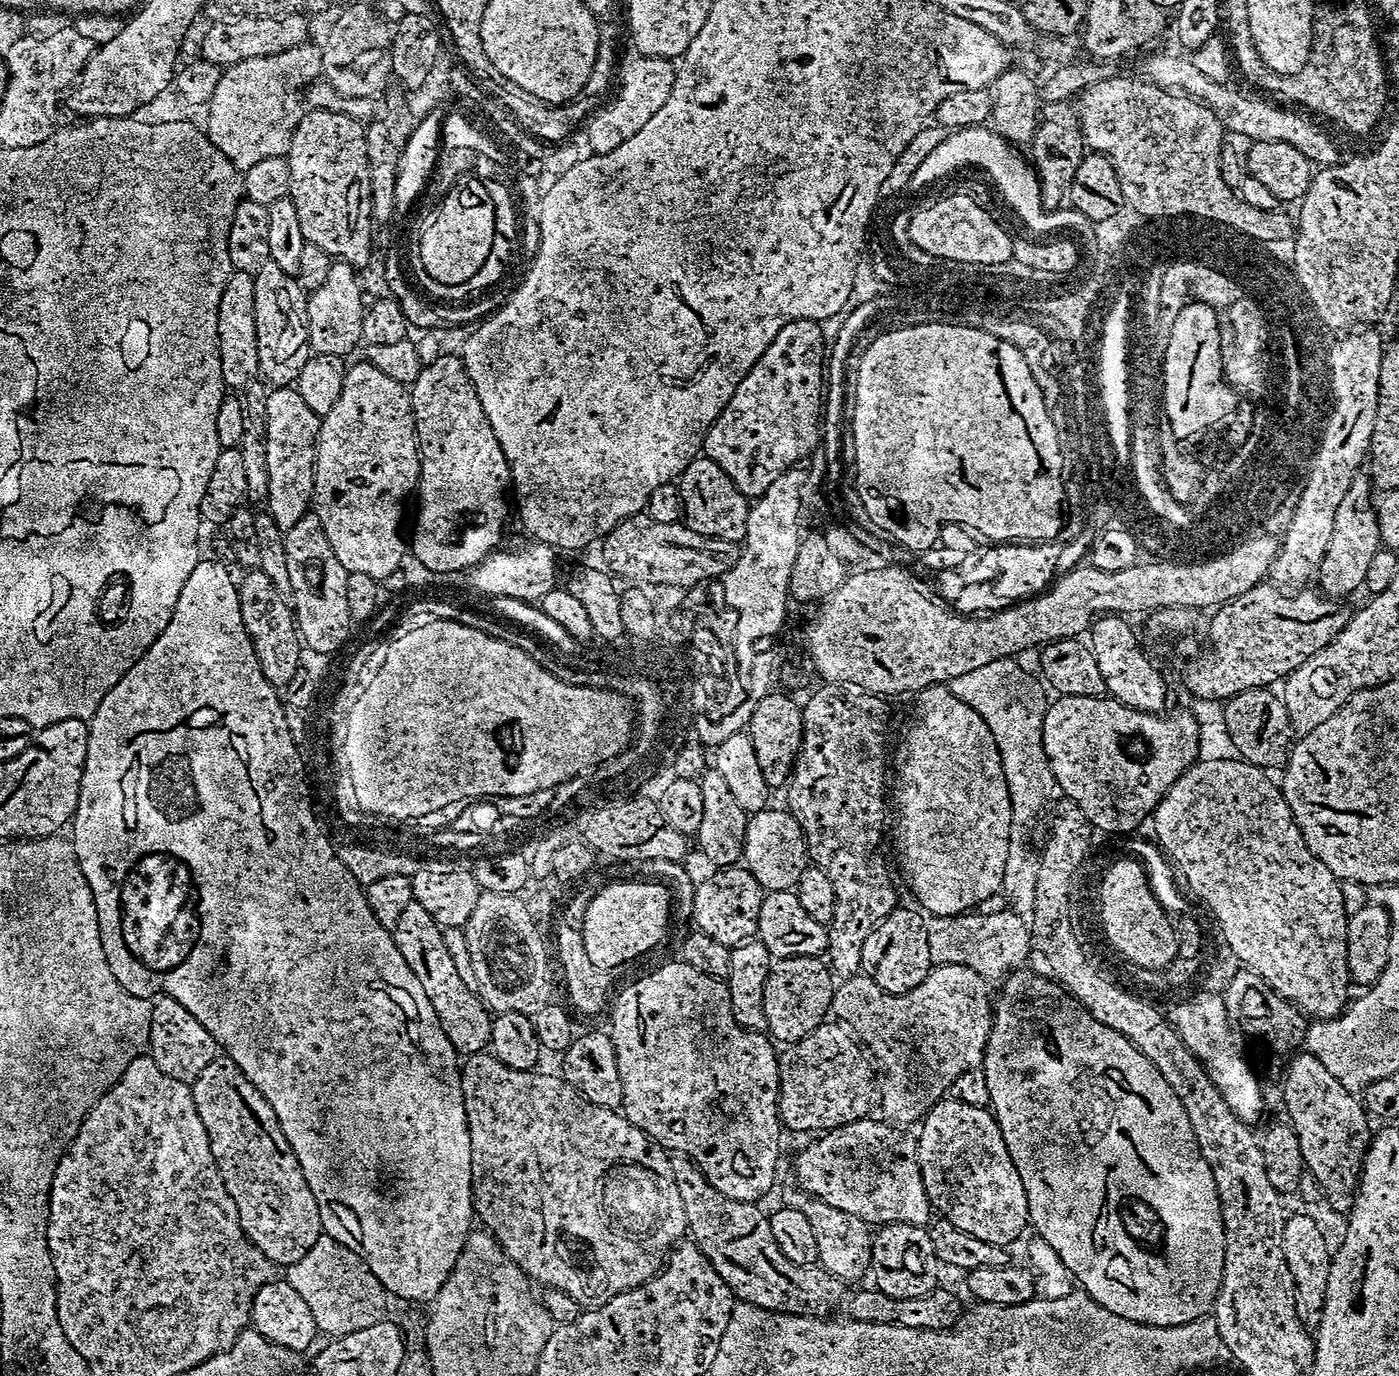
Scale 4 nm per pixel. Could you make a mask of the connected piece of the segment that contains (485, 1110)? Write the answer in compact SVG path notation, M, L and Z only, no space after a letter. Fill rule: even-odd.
M485 1050L469 1055L463 1061L460 1069L460 1081L462 1082L462 1098L466 1106L466 1122L470 1130L470 1162L472 1163L472 1211L475 1219L480 1220L485 1229L495 1238L500 1249L521 1268L530 1266L528 1258L530 1252L544 1252L544 1254L554 1254L554 1256L544 1256L544 1258L560 1258L562 1260L562 1291L570 1294L574 1302L578 1302L581 1309L587 1310L597 1308L610 1298L622 1294L626 1290L636 1288L640 1284L645 1284L652 1276L656 1275L664 1266L669 1252L685 1239L688 1231L686 1222L686 1210L682 1210L682 1197L678 1194L678 1186L674 1186L674 1170L669 1153L661 1144L654 1144L638 1126L634 1126L615 1108L603 1108L594 1106L586 1102L565 1082L563 1075L547 1076L541 1070L514 1070L506 1066L503 1062L493 1056L491 1051ZM566 1230L568 1230L568 1240L572 1234L572 1240L578 1246L574 1252L588 1252L588 1262L584 1260L582 1254L574 1254L566 1244Z

